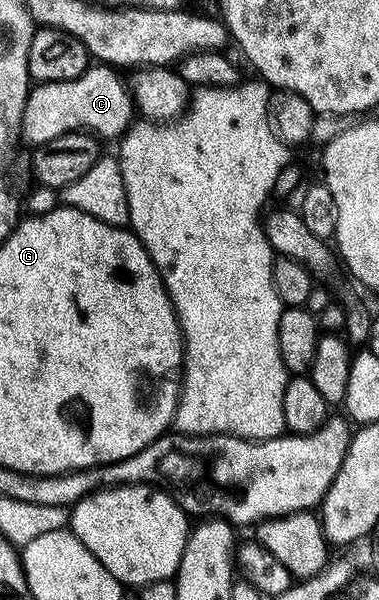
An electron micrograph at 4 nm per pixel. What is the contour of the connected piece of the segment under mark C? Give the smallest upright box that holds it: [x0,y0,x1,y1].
[19,64,135,148]

